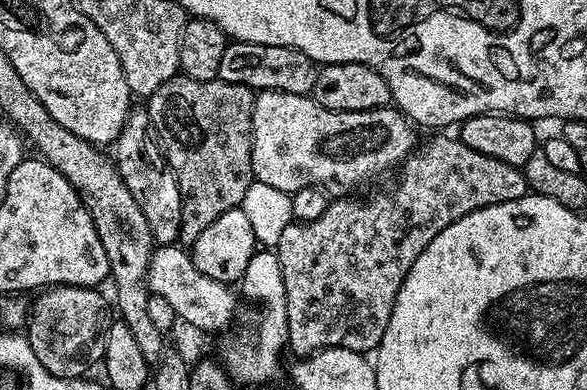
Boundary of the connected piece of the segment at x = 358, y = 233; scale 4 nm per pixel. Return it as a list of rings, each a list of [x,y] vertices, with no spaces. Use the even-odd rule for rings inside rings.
[[[443,135],[432,136],[435,138],[432,141],[425,142],[424,145],[422,142],[410,157],[403,160],[403,164],[397,170],[399,182],[392,187],[391,197],[387,193],[379,193],[376,197],[367,197],[363,202],[359,202],[350,201],[352,199],[350,196],[343,195],[328,204],[325,215],[320,215],[312,221],[289,224],[285,227],[285,231],[281,231],[277,252],[279,262],[281,263],[281,275],[285,279],[287,344],[290,352],[295,352],[294,356],[296,358],[307,357],[329,348],[347,348],[349,351],[364,355],[378,349],[381,339],[385,335],[385,327],[389,327],[389,315],[393,315],[393,303],[397,299],[397,291],[401,287],[409,267],[413,267],[417,255],[421,255],[421,251],[425,251],[425,247],[429,247],[429,243],[433,243],[436,235],[441,231],[445,231],[445,227],[449,227],[457,219],[461,219],[478,209],[484,209],[487,205],[509,203],[513,199],[521,199],[528,196],[527,180],[520,166],[501,163],[501,159],[493,159],[489,155],[481,155],[481,151],[473,151],[473,147],[469,147],[464,141],[458,140],[454,136],[451,136],[452,138],[439,136]]]

